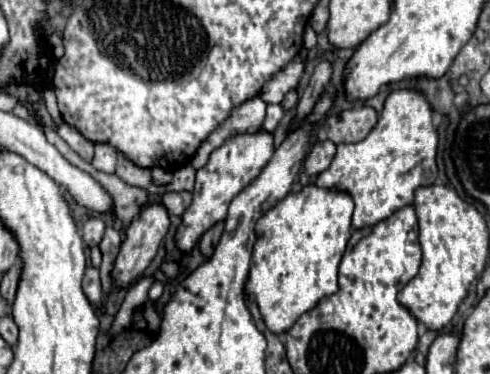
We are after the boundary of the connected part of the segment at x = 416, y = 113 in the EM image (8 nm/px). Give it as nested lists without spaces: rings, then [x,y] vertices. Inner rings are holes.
[[[397,90],[385,100],[379,122],[365,140],[355,144],[337,144],[331,166],[315,178],[315,186],[347,192],[353,198],[353,230],[373,226],[399,208],[413,204],[415,188],[431,186],[435,182],[437,130],[431,116],[431,108],[423,94],[413,90]]]

